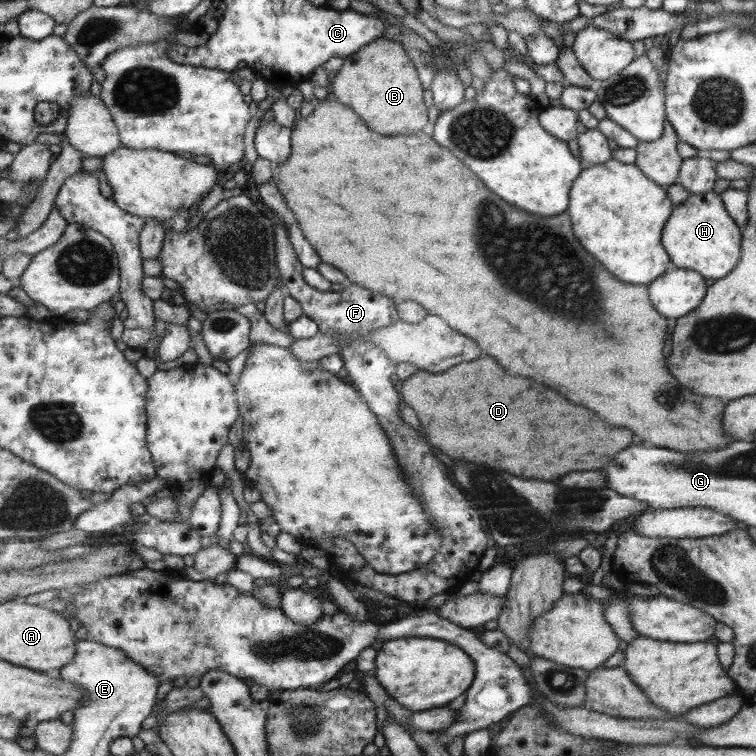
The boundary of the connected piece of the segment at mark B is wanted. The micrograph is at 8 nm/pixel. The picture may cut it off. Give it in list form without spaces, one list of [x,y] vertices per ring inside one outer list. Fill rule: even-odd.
[[[382,36],[360,48],[354,55],[347,56],[340,70],[331,76],[328,91],[340,103],[356,108],[356,112],[360,112],[360,116],[364,116],[364,120],[368,120],[376,132],[384,132],[384,136],[406,134],[410,130],[418,132],[428,124],[428,114],[422,100],[424,88],[418,80],[412,59],[399,40]]]

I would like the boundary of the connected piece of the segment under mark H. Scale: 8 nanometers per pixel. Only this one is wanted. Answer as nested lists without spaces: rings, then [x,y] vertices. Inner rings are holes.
[[[713,190],[692,194],[675,207],[676,216],[672,216],[672,224],[664,228],[664,246],[672,252],[672,267],[688,268],[716,280],[730,275],[742,258],[743,233],[727,211],[722,196]]]

